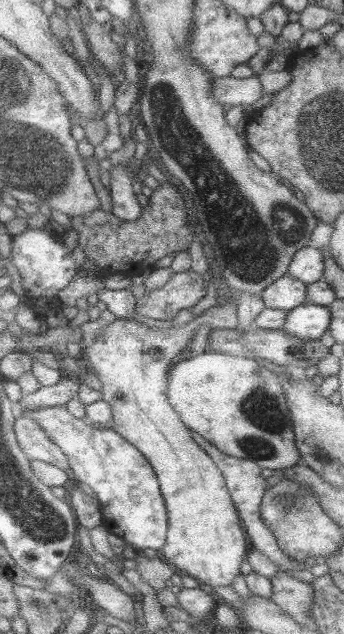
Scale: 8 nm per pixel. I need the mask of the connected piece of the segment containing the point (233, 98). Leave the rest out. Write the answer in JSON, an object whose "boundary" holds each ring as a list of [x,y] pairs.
{"boundary":[[[231,76],[216,78],[212,94],[216,97],[216,101],[228,107],[252,105],[265,96],[262,81],[257,76],[248,79],[237,79]]]}

